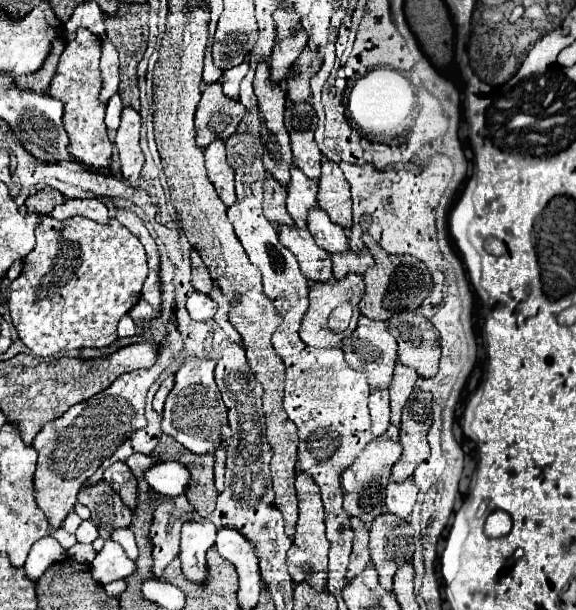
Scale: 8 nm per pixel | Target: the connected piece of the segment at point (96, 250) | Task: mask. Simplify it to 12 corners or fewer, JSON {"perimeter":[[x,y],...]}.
{"perimeter":[[40,216],[10,284],[42,358],[106,348],[146,250],[116,218]]}

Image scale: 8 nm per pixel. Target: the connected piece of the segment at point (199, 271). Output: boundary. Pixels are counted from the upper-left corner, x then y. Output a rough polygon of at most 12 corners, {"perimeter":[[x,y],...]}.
{"perimeter":[[192,250],[192,286],[210,294],[214,280],[200,254]]}

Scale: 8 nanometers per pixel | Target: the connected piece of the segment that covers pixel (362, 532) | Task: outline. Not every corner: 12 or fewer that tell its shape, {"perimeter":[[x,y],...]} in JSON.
{"perimeter":[[352,518],[354,546],[348,580],[370,564],[368,526]]}

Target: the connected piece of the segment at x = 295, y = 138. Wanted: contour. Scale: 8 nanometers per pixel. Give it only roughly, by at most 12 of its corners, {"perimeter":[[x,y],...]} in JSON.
{"perimeter":[[308,102],[286,104],[294,166],[318,180],[318,118]]}

